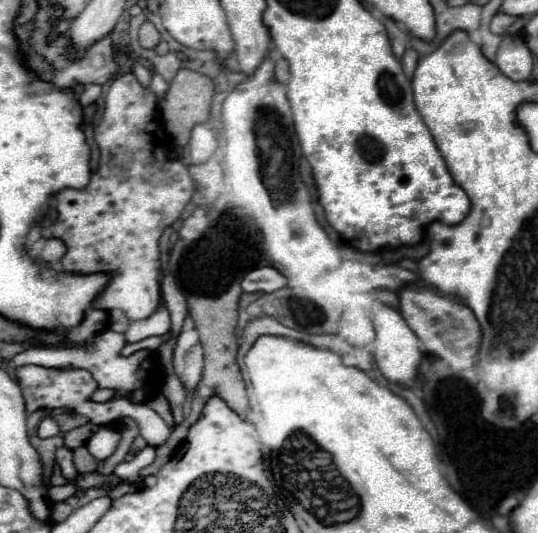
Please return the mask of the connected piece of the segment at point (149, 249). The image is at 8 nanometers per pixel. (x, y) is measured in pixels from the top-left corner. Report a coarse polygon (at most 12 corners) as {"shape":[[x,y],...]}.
{"shape":[[117,75],[83,189],[53,195],[61,269],[93,309],[159,307],[159,237],[193,195],[157,163],[157,95]]}

